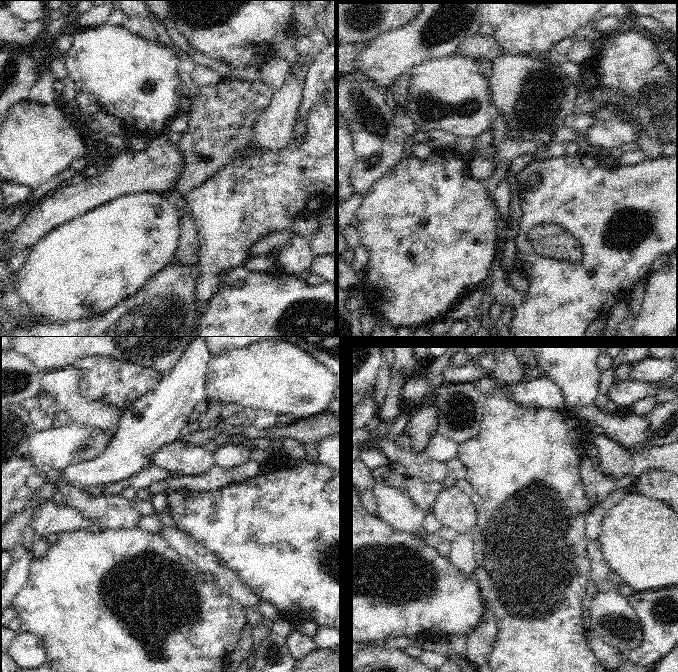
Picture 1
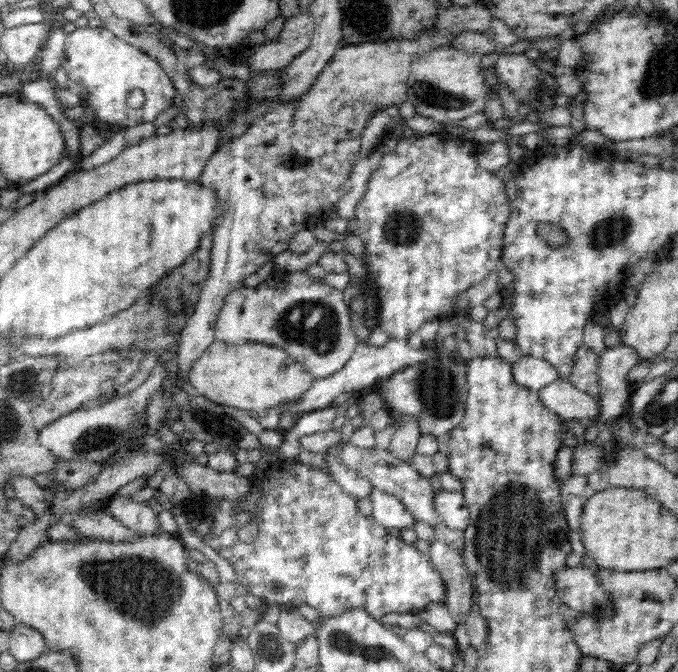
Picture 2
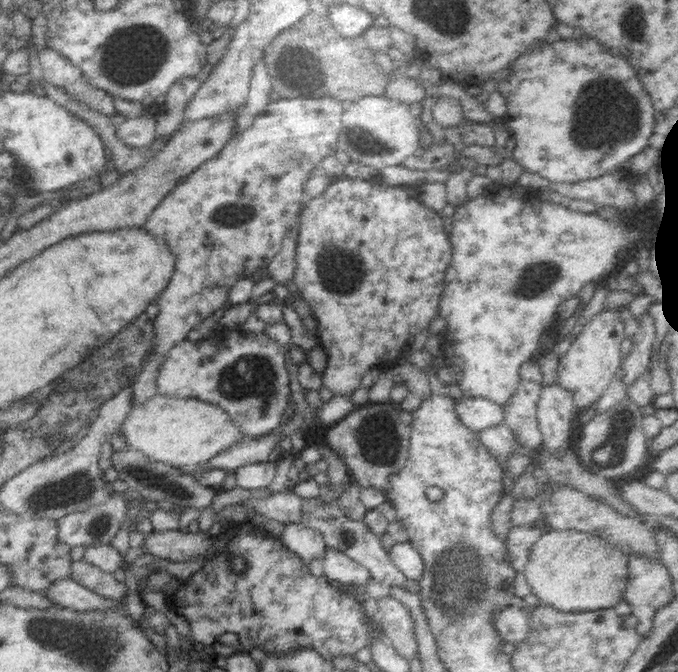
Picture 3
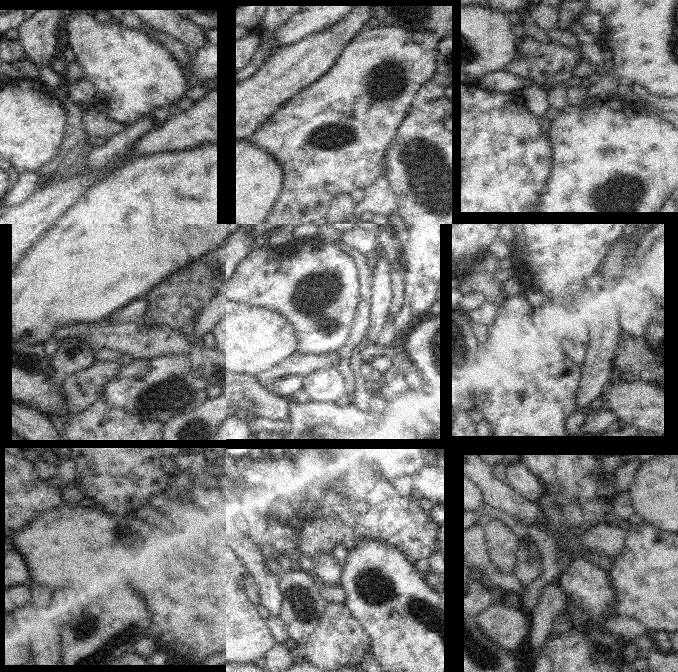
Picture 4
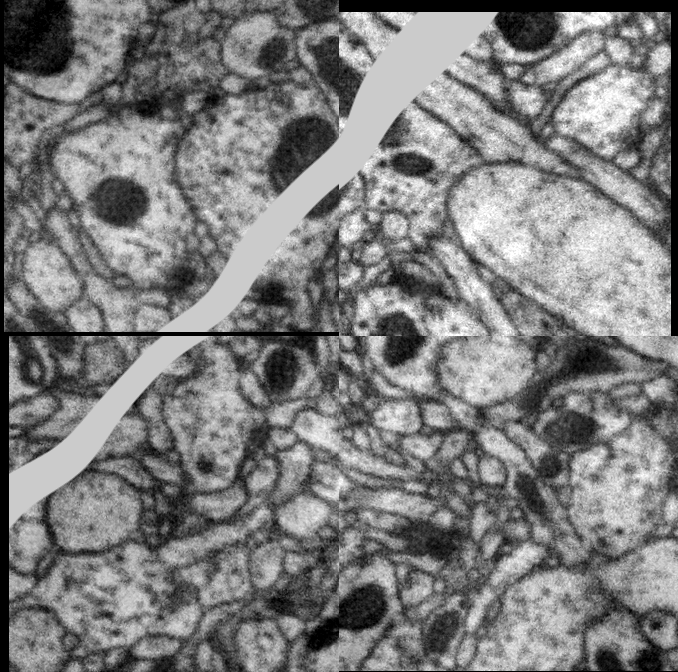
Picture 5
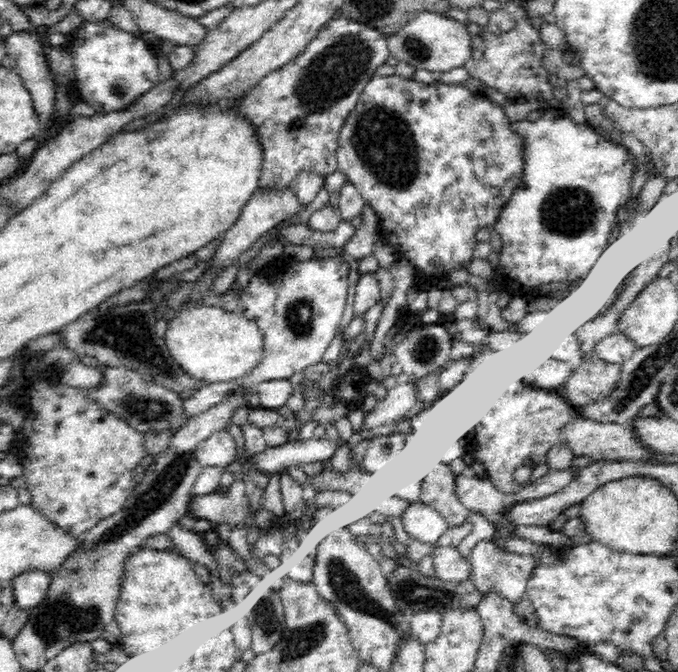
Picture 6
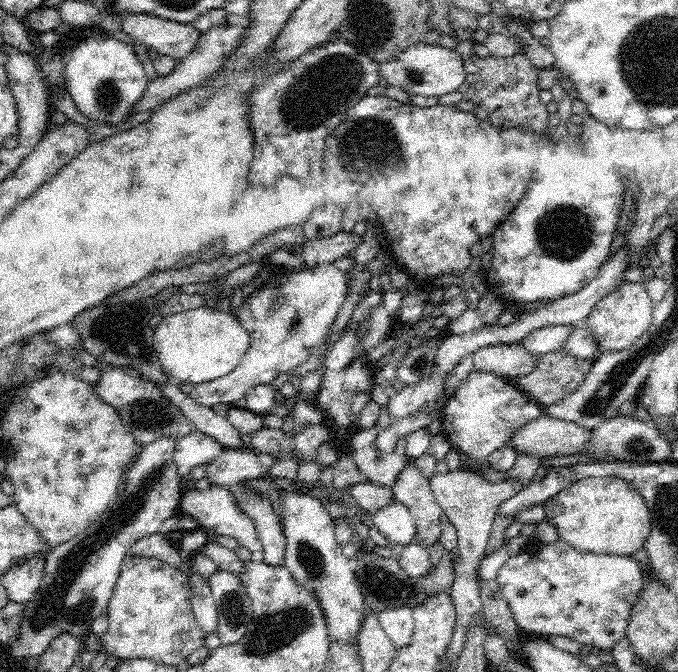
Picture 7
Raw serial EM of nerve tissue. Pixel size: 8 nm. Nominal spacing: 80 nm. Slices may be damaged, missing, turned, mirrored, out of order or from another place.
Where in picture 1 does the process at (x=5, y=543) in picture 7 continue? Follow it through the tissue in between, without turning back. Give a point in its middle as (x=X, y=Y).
(x=127, y=620)

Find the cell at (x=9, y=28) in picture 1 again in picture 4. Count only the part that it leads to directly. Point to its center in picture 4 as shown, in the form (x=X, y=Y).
(x=39, y=34)

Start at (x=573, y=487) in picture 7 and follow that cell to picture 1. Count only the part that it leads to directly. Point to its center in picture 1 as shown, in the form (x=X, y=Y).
(x=647, y=545)

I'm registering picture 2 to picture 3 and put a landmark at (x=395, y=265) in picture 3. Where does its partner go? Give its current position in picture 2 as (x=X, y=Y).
(x=457, y=216)

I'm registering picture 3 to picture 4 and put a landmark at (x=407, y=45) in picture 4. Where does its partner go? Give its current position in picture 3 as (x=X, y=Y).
(x=306, y=120)

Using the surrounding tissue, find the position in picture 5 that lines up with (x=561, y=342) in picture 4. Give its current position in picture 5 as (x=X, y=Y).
(x=177, y=380)

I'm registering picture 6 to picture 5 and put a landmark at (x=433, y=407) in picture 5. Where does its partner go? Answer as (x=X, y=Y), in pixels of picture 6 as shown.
(x=277, y=385)

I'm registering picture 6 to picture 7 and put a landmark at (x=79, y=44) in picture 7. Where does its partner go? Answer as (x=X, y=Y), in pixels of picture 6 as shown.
(x=89, y=41)

